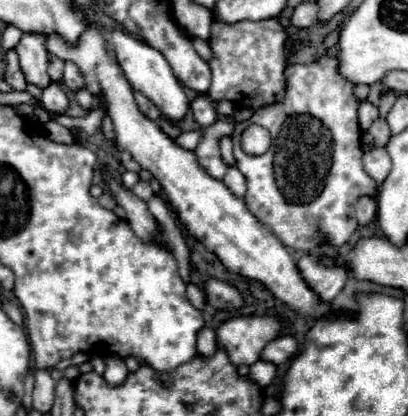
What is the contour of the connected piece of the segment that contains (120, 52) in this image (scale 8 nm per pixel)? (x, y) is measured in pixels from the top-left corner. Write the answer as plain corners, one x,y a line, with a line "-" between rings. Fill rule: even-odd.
111,30
109,42
113,44
117,64
119,64
121,72
123,72
123,76
129,80
131,88
143,92
159,108
159,112
167,120
171,120
171,122
183,120
185,114
187,114
189,102
187,102
187,96
183,92
183,86
179,84
179,80
171,72
171,66
167,64
165,56
159,50
155,50
151,46
145,46
145,42
139,40
137,36
133,36
129,32
123,32
123,30

